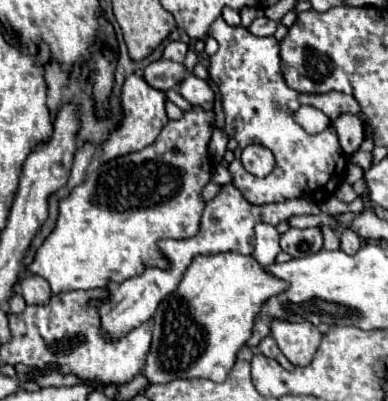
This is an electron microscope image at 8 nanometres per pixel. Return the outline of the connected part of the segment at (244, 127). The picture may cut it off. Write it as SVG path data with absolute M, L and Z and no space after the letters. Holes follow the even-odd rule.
M221 16L211 24L209 36L219 42L219 50L209 58L209 76L217 84L223 100L225 134L239 142L235 160L229 164L229 172L233 176L231 184L251 204L267 204L287 198L305 198L319 204L331 198L335 188L339 188L339 184L345 180L348 163L337 140L333 122L343 112L351 112L365 122L365 114L361 112L357 100L343 92L329 92L327 96L303 96L287 88L281 74L279 42L273 36L257 38L243 26L229 26ZM303 104L319 108L331 120L331 126L321 134L307 134L293 120L293 112ZM251 144L261 144L275 156L277 166L265 178L249 174L241 164L241 150Z

